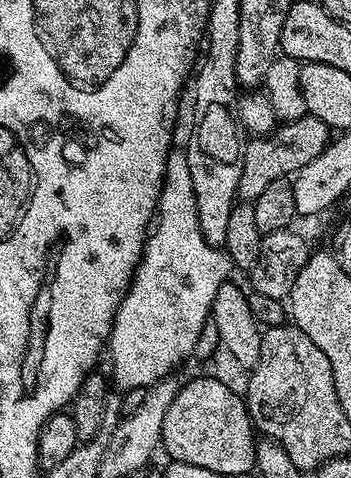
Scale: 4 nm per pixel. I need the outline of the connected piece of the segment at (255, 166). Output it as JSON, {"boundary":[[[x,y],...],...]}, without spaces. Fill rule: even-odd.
{"boundary":[[[312,116],[278,125],[268,134],[250,137],[243,152],[243,176],[239,176],[238,195],[245,200],[257,198],[259,192],[275,184],[275,180],[288,179],[311,164],[311,160],[322,154],[330,142],[331,129],[328,124]]]}

